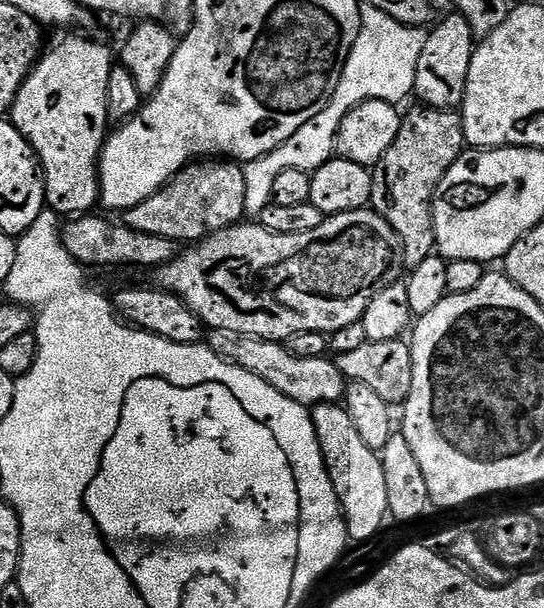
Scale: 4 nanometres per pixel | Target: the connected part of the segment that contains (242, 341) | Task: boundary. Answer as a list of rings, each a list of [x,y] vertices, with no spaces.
[[[211,330],[206,335],[205,342],[213,353],[220,354],[226,362],[232,362],[253,372],[253,376],[261,376],[265,384],[277,388],[277,392],[289,396],[289,400],[297,400],[297,404],[302,406],[310,408],[326,402],[339,402],[344,397],[343,373],[330,357],[305,360],[293,356],[293,352],[289,352],[283,342],[267,342],[263,338],[254,338],[248,334],[228,330]]]

